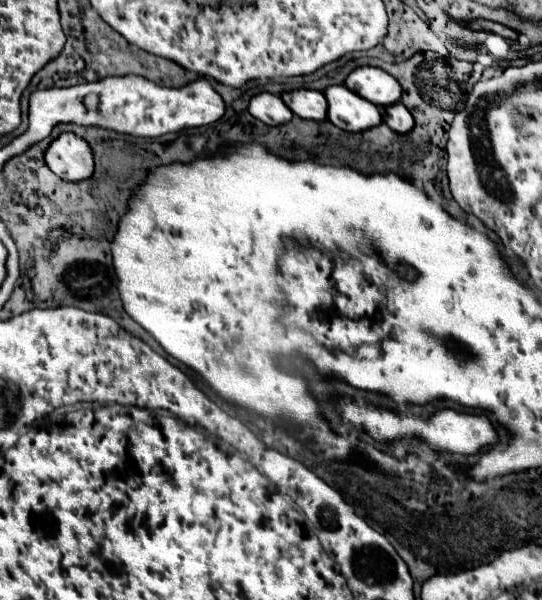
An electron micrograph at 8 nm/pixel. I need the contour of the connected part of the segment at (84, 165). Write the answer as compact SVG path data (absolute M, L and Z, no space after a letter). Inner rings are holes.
M61 134L45 154L45 162L53 174L67 182L81 182L93 174L93 156L89 144L71 134Z

